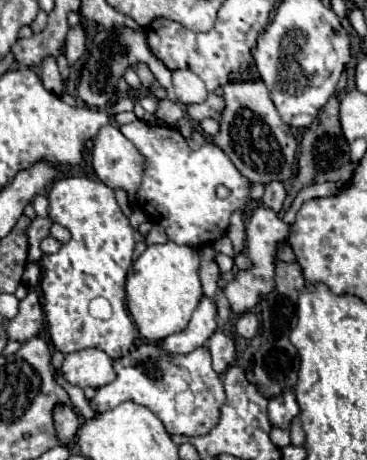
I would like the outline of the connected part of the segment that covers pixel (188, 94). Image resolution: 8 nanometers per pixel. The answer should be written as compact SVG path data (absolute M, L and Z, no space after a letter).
M185 69L173 71L173 89L175 89L177 101L181 101L185 107L203 103L207 99L205 83L195 73L185 71Z

